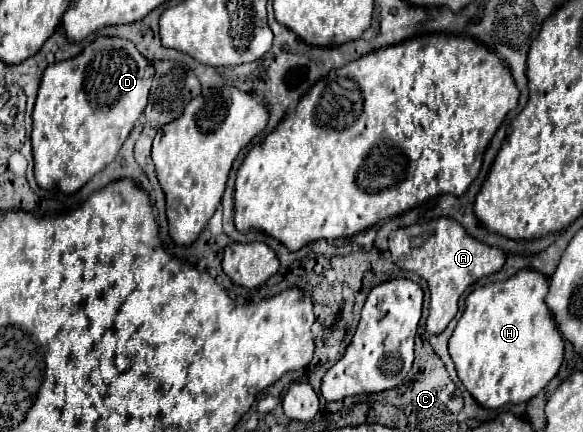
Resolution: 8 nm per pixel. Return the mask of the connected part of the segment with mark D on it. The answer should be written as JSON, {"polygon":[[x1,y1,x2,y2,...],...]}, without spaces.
{"polygon":[[98,38,80,56,44,70,34,106,34,174,40,188,78,192,96,172,116,158,136,120,142,116,154,66,124,38]]}

